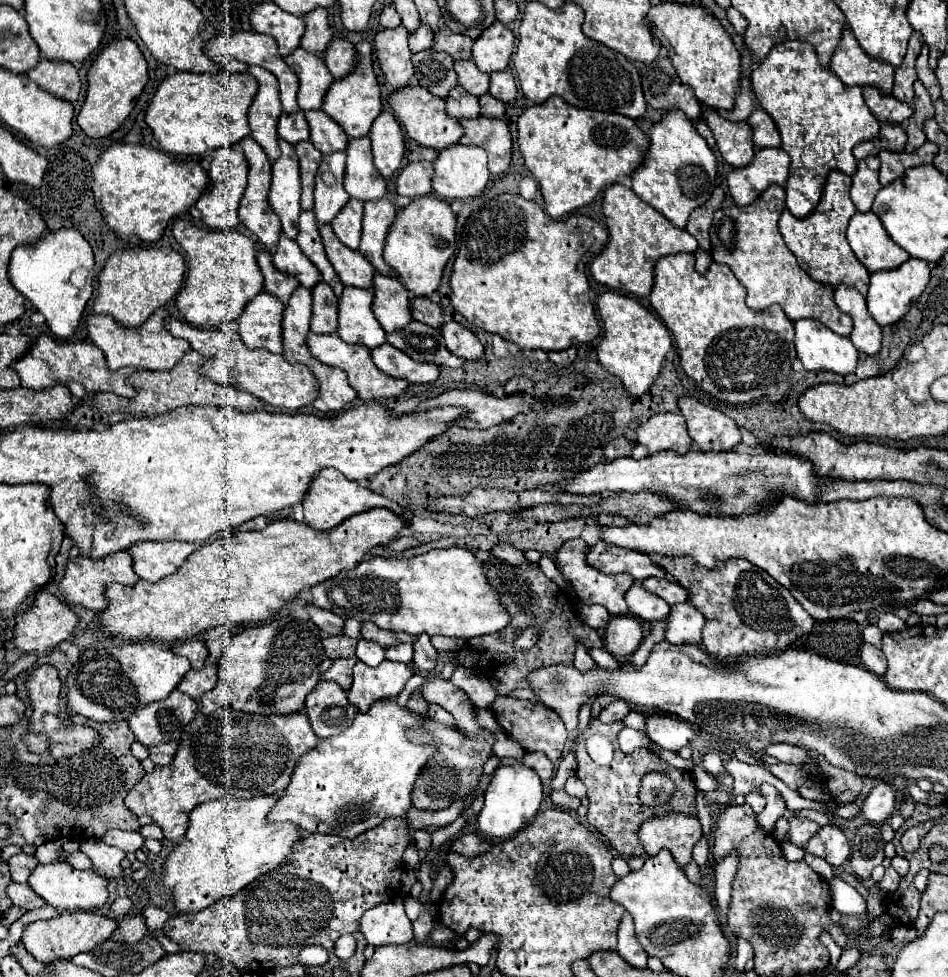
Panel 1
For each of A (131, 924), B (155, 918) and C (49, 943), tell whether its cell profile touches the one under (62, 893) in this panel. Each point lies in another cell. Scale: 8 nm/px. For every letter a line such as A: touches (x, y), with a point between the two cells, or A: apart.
A: apart
B: apart
C: touches (79, 909)

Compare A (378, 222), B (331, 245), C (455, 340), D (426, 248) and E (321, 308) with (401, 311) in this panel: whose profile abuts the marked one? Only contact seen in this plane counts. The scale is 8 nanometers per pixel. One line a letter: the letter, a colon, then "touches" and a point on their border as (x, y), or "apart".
A: touches (383, 274)
B: touches (372, 279)
C: apart
D: touches (403, 284)
E: apart

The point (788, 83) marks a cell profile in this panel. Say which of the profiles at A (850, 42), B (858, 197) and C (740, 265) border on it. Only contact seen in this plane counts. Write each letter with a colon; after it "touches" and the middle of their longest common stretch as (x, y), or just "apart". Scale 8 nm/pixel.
A: touches (841, 79)
B: touches (855, 168)
C: touches (784, 197)

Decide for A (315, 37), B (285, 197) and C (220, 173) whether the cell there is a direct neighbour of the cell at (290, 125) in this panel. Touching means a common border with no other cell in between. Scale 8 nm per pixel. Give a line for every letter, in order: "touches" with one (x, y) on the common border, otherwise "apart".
A: apart
B: touches (286, 140)
C: apart

